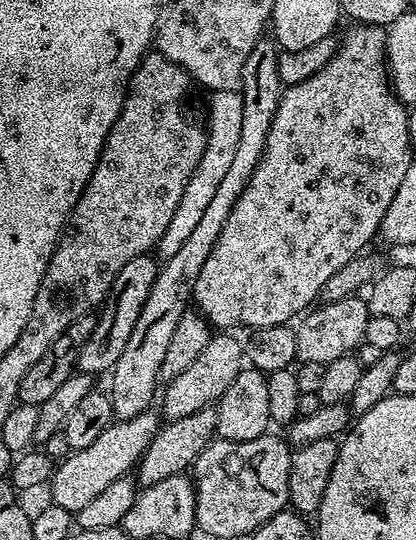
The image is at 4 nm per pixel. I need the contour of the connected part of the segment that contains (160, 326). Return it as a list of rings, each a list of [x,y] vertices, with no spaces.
[[[263,40],[256,44],[256,48],[252,48],[252,52],[248,52],[248,60],[244,60],[244,72],[240,87],[240,93],[244,100],[244,117],[240,123],[240,141],[236,143],[236,153],[228,168],[228,173],[221,178],[216,193],[212,195],[212,200],[204,212],[204,217],[196,223],[196,228],[192,228],[192,233],[188,236],[188,240],[184,240],[182,247],[172,257],[165,259],[159,265],[158,275],[152,284],[152,292],[148,292],[148,300],[144,300],[144,308],[140,308],[140,317],[136,319],[136,328],[132,328],[132,336],[128,336],[128,345],[125,346],[123,354],[120,355],[120,360],[116,360],[113,370],[109,371],[110,387],[108,387],[108,393],[115,419],[132,418],[140,412],[151,409],[152,403],[150,401],[153,398],[155,401],[156,391],[160,386],[158,373],[160,372],[160,364],[164,364],[164,352],[168,349],[168,339],[171,338],[172,332],[176,329],[176,323],[179,322],[182,313],[191,305],[196,276],[200,276],[200,268],[204,268],[208,256],[212,256],[212,248],[216,246],[216,240],[220,238],[220,232],[224,228],[224,220],[228,220],[228,212],[232,212],[232,204],[236,204],[236,200],[240,200],[240,192],[244,192],[244,188],[264,152],[264,144],[268,140],[268,128],[272,128],[272,116],[276,116],[276,108],[282,99],[284,89],[278,71],[279,53],[279,47],[273,41]]]

